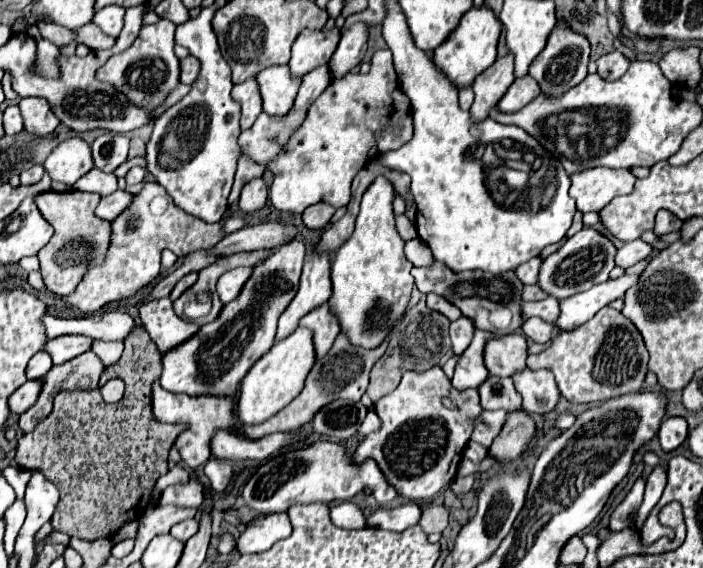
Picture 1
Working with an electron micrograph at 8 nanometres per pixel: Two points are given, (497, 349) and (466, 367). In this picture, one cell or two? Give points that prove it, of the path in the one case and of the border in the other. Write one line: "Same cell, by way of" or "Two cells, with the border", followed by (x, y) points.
Two cells, with the border (490, 375), (484, 361), (484, 349), (486, 343), (488, 342), (488, 339), (497, 339), (499, 336)

